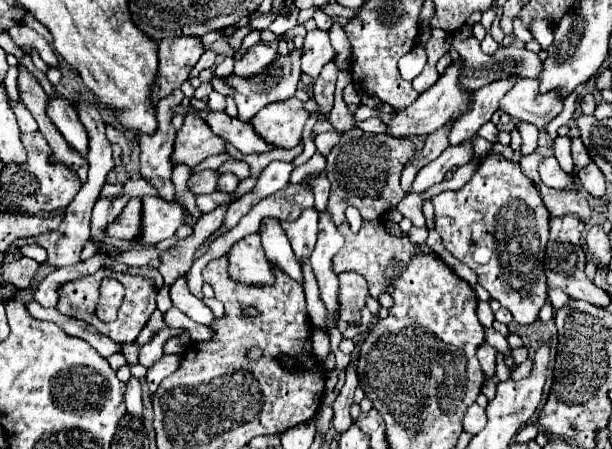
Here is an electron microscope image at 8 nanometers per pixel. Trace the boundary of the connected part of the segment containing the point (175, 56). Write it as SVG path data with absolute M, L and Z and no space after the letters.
M180 37L180 39L164 39L158 41L158 57L160 57L160 79L156 91L152 91L152 101L156 103L162 97L168 97L174 89L178 89L198 63L204 53L204 45L200 37Z

